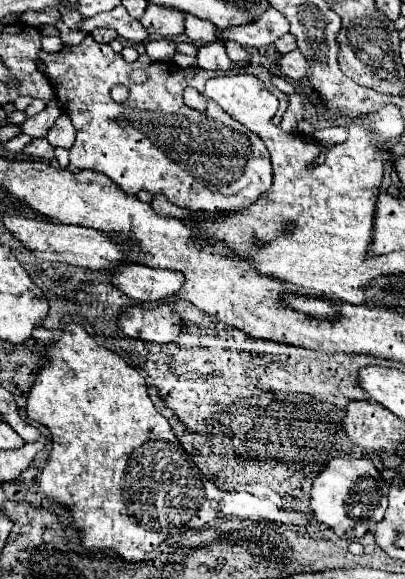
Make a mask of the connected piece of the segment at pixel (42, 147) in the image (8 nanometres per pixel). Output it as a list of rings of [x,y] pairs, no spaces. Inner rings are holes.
[[[33,139],[25,149],[23,153],[27,157],[35,157],[35,159],[45,159],[49,161],[53,157],[53,147],[49,147],[47,139]]]

